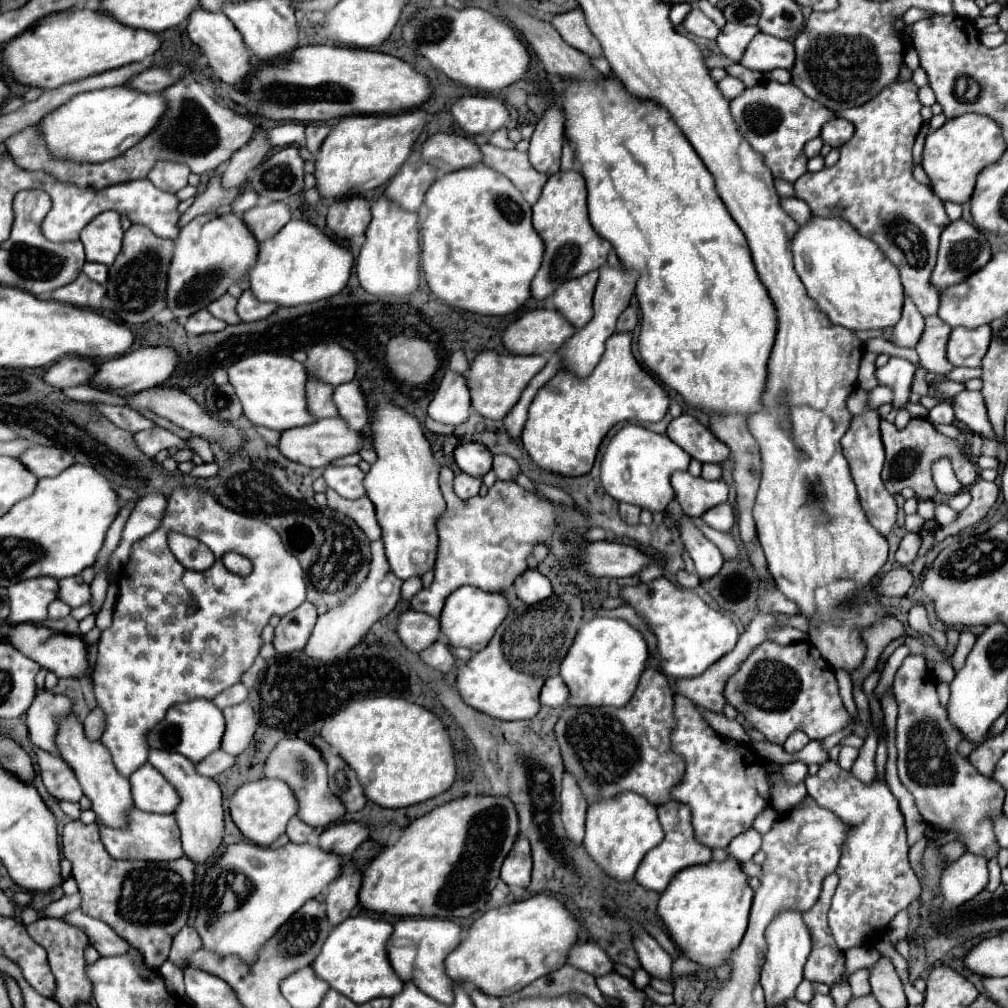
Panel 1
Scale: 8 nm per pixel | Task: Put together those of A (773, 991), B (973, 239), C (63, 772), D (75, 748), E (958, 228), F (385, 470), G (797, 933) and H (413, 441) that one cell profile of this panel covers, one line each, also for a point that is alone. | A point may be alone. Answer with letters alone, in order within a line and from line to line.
A G
B E
C
D
F H

